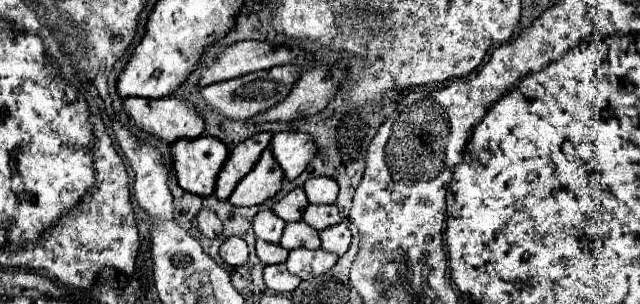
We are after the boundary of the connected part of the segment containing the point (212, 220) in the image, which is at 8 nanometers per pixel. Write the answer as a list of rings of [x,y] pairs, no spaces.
[[[201,208],[197,214],[197,222],[199,222],[199,230],[203,232],[203,236],[207,236],[207,238],[219,238],[221,236],[221,230],[223,230],[221,220],[211,210]]]

